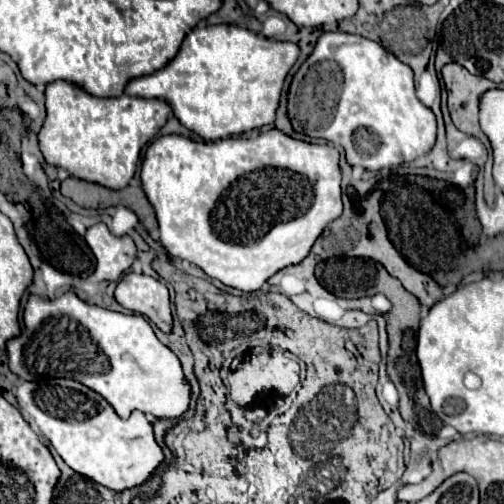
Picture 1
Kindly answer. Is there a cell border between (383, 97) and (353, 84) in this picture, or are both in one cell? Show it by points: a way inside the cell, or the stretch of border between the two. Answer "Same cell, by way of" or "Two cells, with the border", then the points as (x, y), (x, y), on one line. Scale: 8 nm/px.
Same cell, by way of (368, 93)

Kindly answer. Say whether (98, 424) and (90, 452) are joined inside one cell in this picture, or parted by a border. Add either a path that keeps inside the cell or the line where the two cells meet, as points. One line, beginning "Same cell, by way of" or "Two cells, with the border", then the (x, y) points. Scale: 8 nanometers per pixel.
Same cell, by way of (106, 435)

